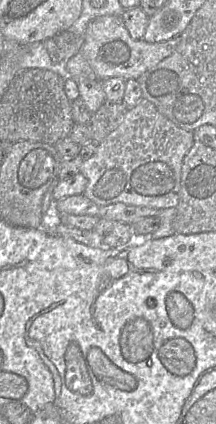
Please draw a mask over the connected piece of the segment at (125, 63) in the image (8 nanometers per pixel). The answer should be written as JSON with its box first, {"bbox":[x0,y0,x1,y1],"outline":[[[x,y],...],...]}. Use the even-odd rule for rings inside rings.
{"bbox":[81,16,180,81],"outline":[[[100,16],[92,20],[85,31],[85,39],[81,50],[92,67],[96,78],[100,81],[113,77],[124,80],[138,79],[145,72],[170,56],[180,41],[180,35],[167,41],[149,43],[144,39],[131,37],[124,22],[119,16]]]}

